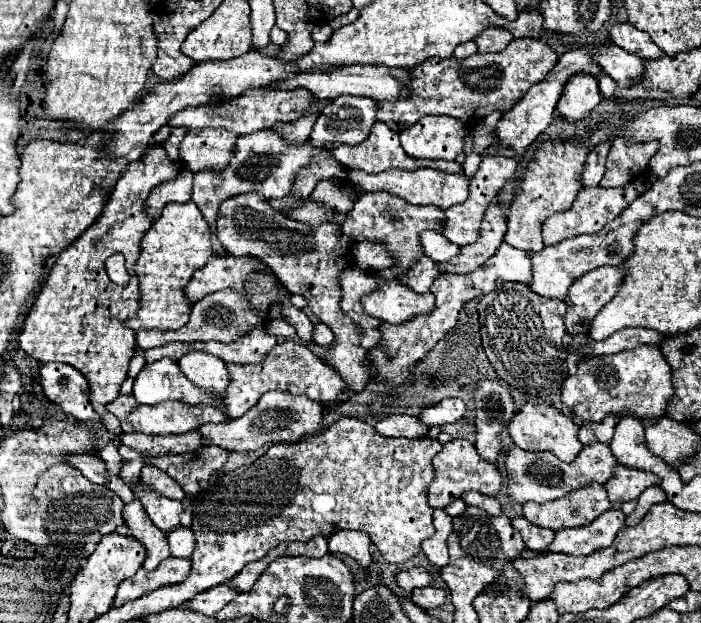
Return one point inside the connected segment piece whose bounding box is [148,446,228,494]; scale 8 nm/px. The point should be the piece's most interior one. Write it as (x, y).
(188, 470)

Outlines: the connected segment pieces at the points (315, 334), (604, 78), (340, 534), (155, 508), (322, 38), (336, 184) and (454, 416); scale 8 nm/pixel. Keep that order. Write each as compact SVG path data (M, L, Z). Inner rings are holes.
M316 324L312 330L312 340L320 346L330 346L332 344L332 332L326 324Z
M600 74L598 76L598 86L600 86L600 92L606 96L606 98L612 98L614 90L616 90L616 82L608 76L608 74Z
M338 530L328 538L330 552L332 554L346 554L354 558L362 568L370 566L372 556L370 556L370 536L364 532L348 532L348 530Z
M136 484L136 488L132 490L134 496L142 502L148 518L154 522L154 526L158 526L160 530L168 532L174 530L176 526L180 526L178 516L182 512L182 502L178 500L168 500L166 496L154 492L152 488L144 486L144 484Z
M318 24L312 32L312 40L314 42L328 42L332 36L332 28L328 24Z
M322 180L322 182L318 182L318 186L314 188L314 192L308 200L324 202L324 206L340 210L340 212L350 212L352 210L352 200L344 196L346 186L348 184L344 184L340 180Z
M452 398L452 400L444 400L442 404L438 406L430 406L422 412L422 418L426 420L428 426L436 426L436 424L450 424L450 422L456 422L464 416L466 412L466 404L458 398Z

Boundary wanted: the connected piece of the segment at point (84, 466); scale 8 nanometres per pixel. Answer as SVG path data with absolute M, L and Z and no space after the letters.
M68 454L66 460L70 466L80 470L90 482L94 482L94 484L106 482L106 476L108 476L106 464L98 456L94 456L94 454Z

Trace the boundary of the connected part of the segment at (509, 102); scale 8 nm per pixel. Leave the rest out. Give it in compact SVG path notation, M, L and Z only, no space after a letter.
M522 38L522 40L512 40L504 52L498 54L480 54L476 52L474 56L468 56L464 60L458 58L430 58L416 68L410 70L410 84L408 96L402 96L394 102L376 102L378 112L376 118L384 124L388 124L392 130L400 132L412 124L416 124L422 116L426 115L446 115L460 120L472 120L472 118L486 118L494 110L498 112L508 112L536 82L544 80L546 74L556 66L558 54L554 48L550 48L546 42L536 42L532 38Z

